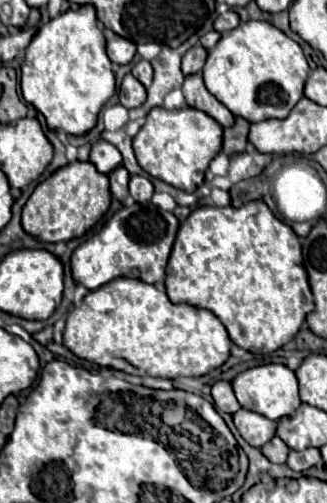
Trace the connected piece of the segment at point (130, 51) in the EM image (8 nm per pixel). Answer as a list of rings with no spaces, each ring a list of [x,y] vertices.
[[[113,35],[107,39],[107,55],[113,63],[127,65],[127,63],[131,63],[131,59],[135,55],[135,45],[119,35]]]

